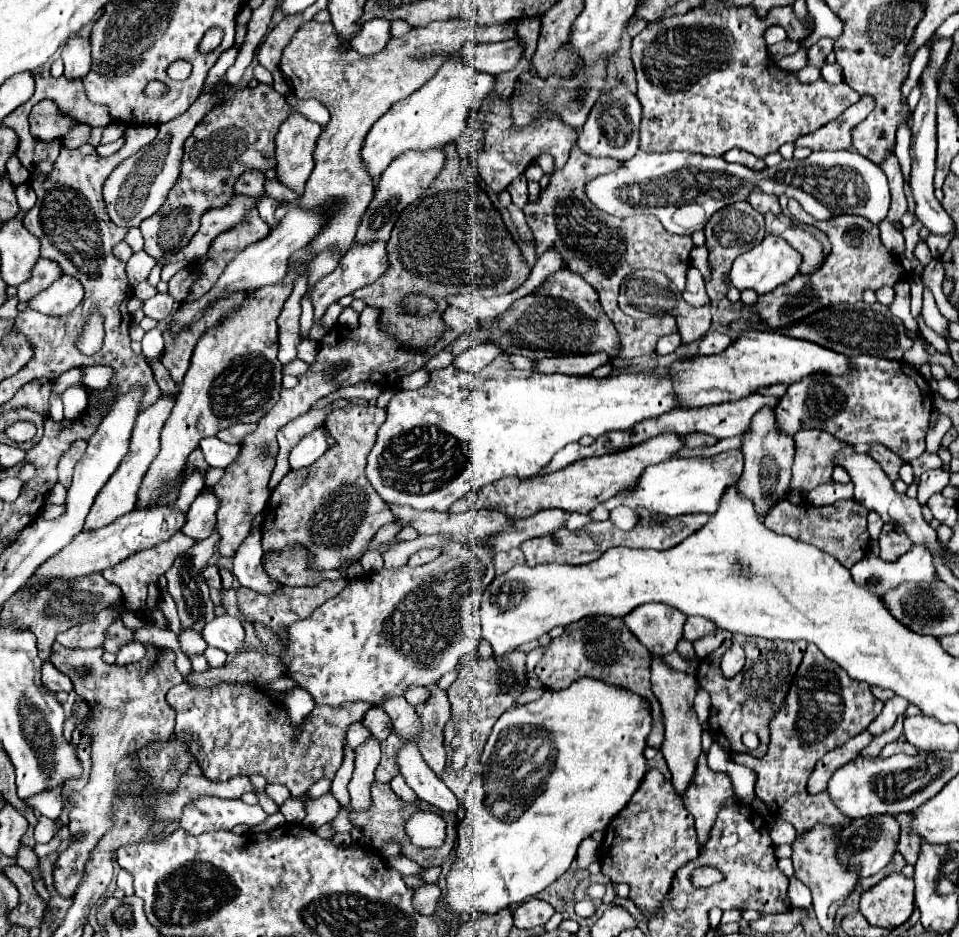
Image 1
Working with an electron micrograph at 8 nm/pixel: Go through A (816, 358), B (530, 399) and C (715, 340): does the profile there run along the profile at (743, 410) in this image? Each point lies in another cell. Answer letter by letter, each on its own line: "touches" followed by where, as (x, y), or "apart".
A: touches (717, 403)
B: touches (655, 417)
C: apart

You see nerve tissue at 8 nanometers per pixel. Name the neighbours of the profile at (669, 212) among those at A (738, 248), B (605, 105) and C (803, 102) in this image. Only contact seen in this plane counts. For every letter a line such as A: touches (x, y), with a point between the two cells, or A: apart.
A: touches (721, 209)
B: touches (632, 156)
C: touches (680, 151)

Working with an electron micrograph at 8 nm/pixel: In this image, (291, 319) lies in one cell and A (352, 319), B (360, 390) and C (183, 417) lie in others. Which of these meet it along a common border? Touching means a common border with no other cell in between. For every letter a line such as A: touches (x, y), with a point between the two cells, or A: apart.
A: apart
B: apart
C: touches (277, 320)

